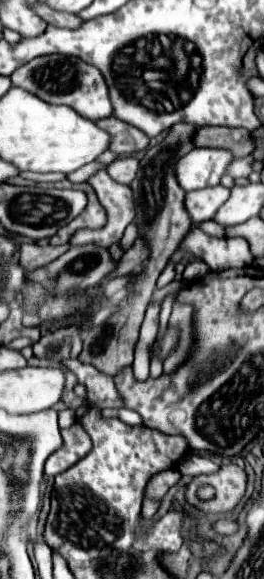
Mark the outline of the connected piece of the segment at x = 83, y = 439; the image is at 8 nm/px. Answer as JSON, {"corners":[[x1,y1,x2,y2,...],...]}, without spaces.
{"corners":[[74,423,68,429,62,429,62,447,58,451,54,451,48,461,46,461,46,475,54,477,62,471,66,471,68,467,72,467,74,463,78,463,86,453,90,453,92,449,92,441,86,433,86,429,82,427,82,423]]}

